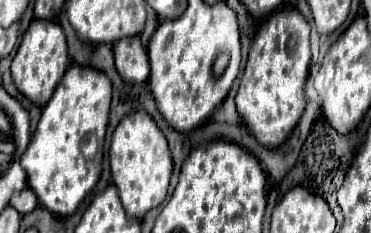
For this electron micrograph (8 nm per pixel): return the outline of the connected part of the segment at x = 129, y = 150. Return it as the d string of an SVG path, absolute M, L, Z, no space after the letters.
M146 111L128 113L112 133L110 143L112 181L118 187L120 201L130 217L144 217L152 207L158 207L166 193L172 175L172 157L164 133Z

